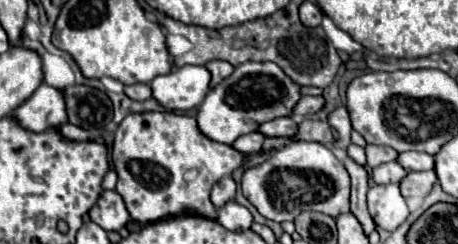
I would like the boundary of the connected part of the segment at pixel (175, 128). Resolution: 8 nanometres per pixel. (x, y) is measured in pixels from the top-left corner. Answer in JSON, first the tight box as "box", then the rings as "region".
{"box":[112,110,248,224],"region":[[[168,110],[128,114],[120,122],[112,146],[112,166],[118,172],[116,192],[124,198],[132,220],[142,224],[180,216],[186,210],[216,218],[218,208],[210,200],[212,186],[246,162],[248,154],[202,134],[194,116]]]}

